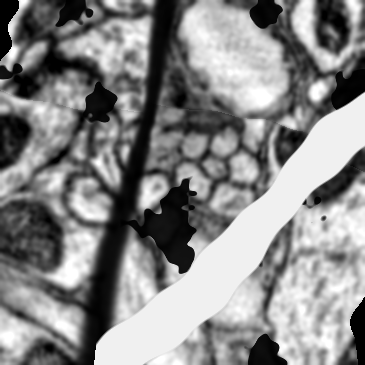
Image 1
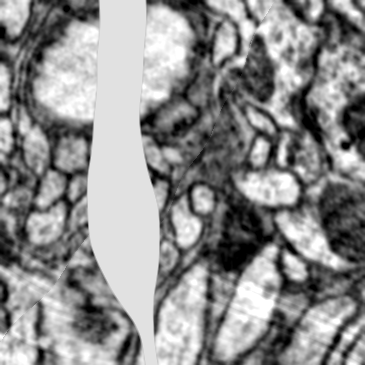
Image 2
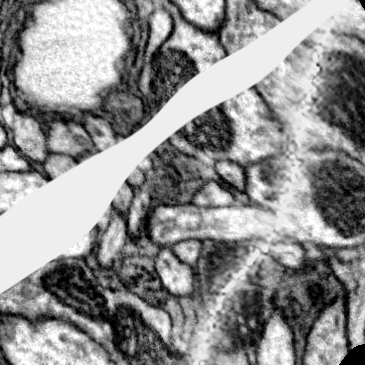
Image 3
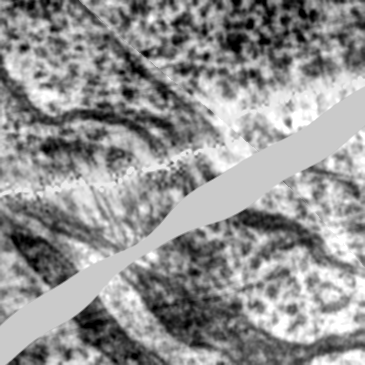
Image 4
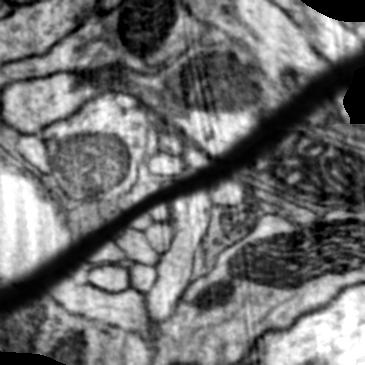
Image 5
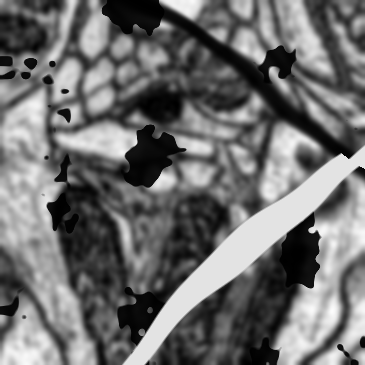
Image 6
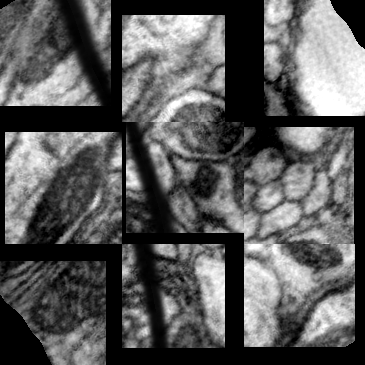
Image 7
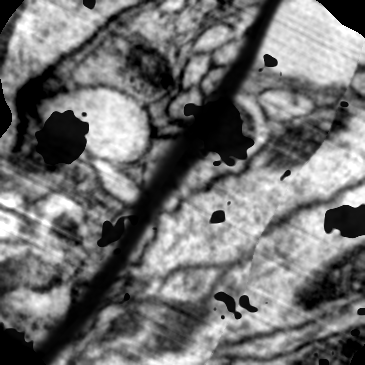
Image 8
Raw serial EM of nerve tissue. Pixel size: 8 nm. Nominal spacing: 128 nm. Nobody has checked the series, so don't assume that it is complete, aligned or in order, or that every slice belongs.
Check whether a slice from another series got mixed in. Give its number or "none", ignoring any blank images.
4

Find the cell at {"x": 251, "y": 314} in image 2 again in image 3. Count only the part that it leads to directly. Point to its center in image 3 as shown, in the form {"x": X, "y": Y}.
{"x": 276, "y": 355}

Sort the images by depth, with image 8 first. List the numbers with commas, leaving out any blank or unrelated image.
8, 7, 6, 5, 3, 2, 1

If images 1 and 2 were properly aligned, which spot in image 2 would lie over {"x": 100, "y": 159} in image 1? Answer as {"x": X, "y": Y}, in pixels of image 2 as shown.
{"x": 289, "y": 151}

